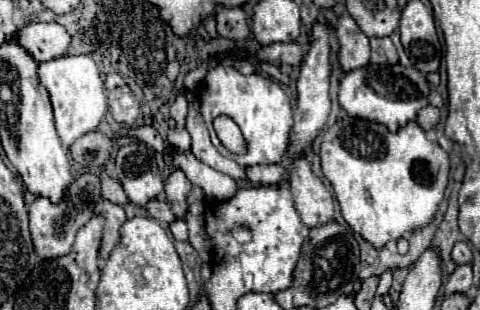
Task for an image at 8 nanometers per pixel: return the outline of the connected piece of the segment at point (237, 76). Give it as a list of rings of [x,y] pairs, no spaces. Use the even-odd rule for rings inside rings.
[[[214,67],[202,79],[202,91],[198,95],[198,101],[200,101],[200,113],[210,131],[212,143],[224,157],[234,159],[242,167],[272,165],[282,161],[282,153],[286,149],[286,141],[290,137],[294,119],[290,99],[278,81],[264,77],[260,73],[242,75],[234,67]],[[218,115],[228,115],[238,125],[242,125],[242,135],[248,143],[246,155],[234,155],[222,147],[212,127],[212,119]]]

